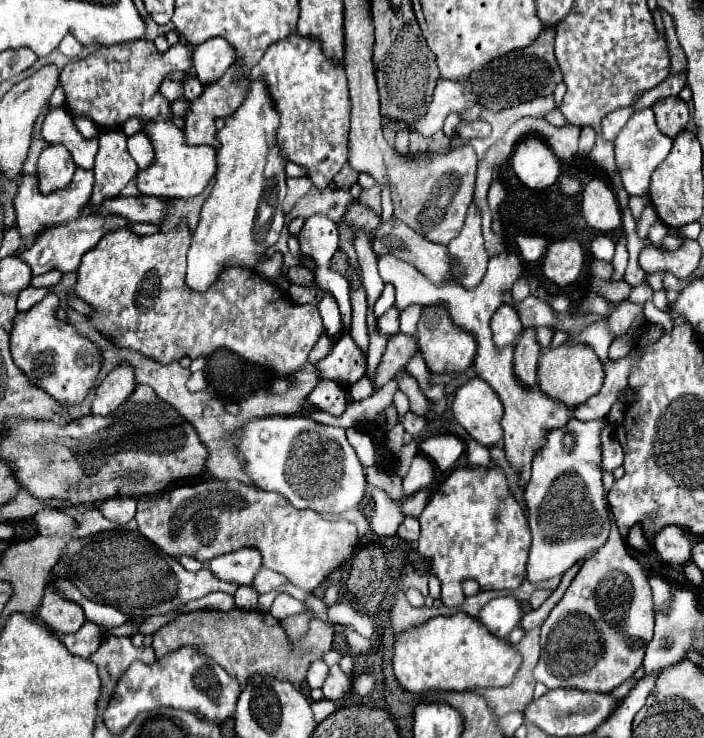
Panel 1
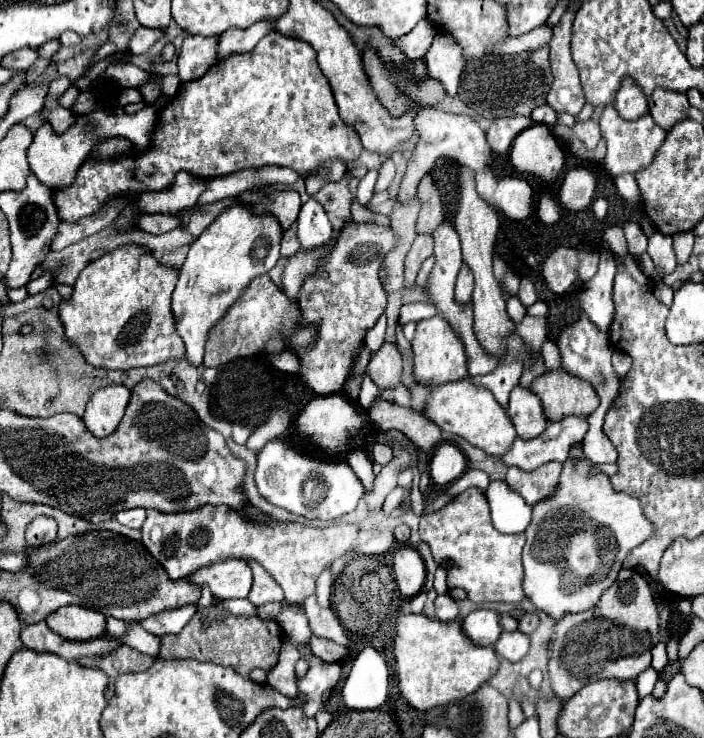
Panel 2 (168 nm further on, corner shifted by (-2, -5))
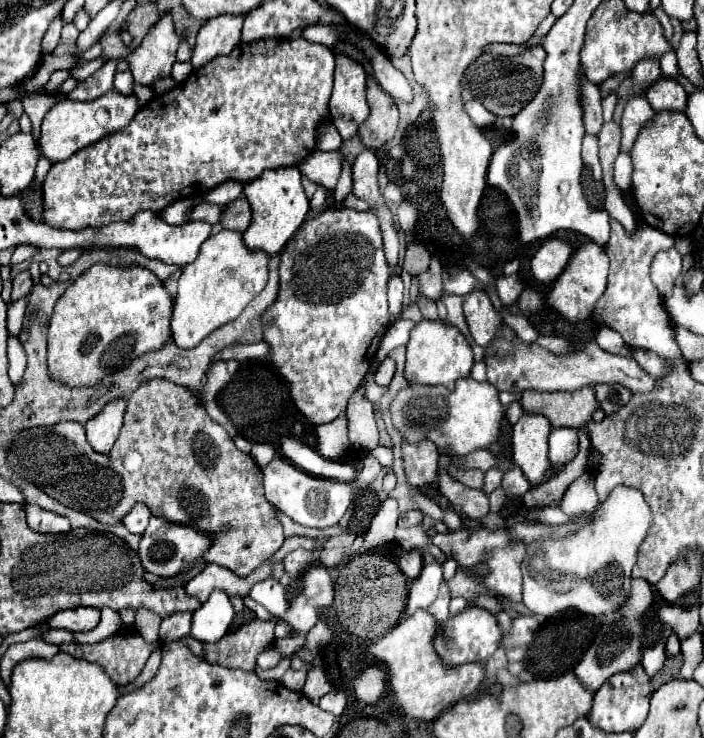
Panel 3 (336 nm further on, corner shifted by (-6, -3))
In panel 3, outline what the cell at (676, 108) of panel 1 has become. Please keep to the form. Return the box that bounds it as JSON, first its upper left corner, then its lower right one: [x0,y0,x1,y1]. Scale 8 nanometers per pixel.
[647,77,687,111]

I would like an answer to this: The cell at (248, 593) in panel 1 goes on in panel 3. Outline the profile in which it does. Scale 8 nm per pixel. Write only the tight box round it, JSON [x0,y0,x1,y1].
[161,611,191,641]

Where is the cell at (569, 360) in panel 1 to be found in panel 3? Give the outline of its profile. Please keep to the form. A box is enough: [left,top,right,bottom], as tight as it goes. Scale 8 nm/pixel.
[521,387,599,429]

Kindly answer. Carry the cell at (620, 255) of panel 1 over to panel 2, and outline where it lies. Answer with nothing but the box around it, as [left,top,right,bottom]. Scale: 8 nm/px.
[555,313,619,409]

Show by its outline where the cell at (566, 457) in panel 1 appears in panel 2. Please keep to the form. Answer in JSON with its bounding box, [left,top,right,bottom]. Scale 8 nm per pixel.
[523,445,651,621]

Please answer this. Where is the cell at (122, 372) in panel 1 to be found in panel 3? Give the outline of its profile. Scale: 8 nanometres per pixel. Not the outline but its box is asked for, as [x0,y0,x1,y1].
[85,397,127,453]

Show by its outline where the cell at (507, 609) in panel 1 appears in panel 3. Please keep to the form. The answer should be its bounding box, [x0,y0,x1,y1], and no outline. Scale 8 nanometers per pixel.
[435,605,501,665]

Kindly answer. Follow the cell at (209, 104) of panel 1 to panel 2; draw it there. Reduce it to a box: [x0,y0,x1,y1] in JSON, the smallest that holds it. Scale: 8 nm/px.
[55,31,361,223]

